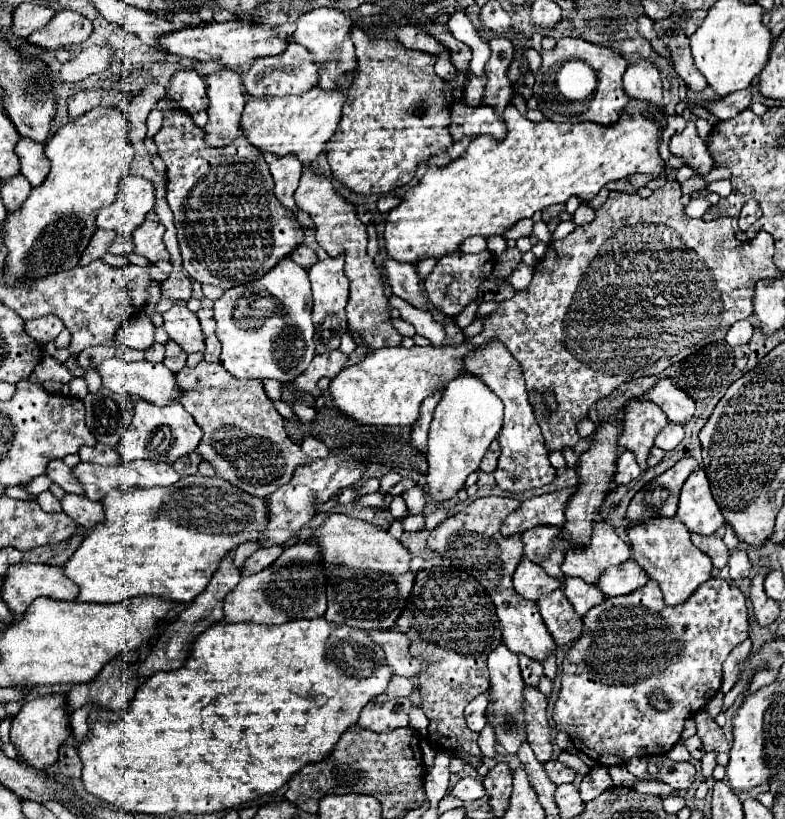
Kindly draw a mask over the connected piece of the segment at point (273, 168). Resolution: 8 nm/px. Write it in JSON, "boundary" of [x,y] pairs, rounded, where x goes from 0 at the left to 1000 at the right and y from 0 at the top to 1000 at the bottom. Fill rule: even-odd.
{"boundary":[[[335,187],[343,209],[348,214],[350,221],[350,238],[358,243],[358,248],[363,253],[368,253],[371,258],[381,258],[373,243],[376,231],[381,228],[381,219],[383,219],[383,199],[378,197],[378,192],[373,192],[373,187],[366,187],[363,192],[348,192],[345,187]]]}

